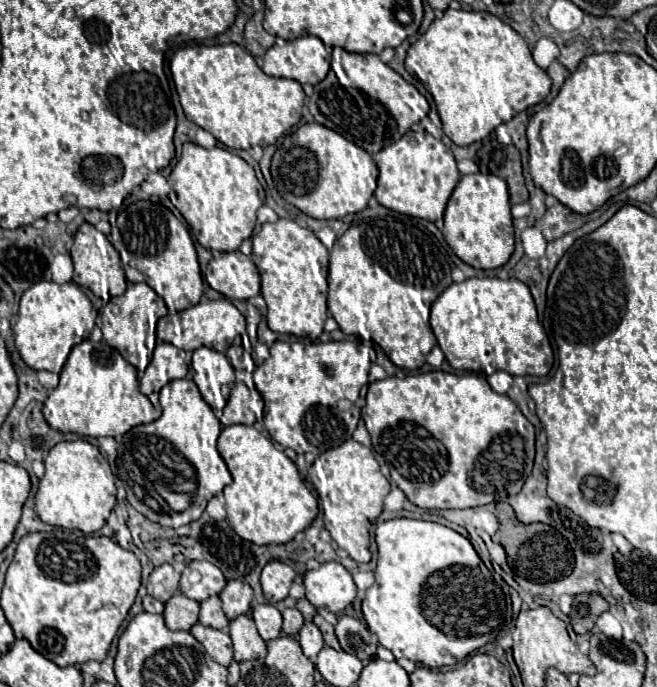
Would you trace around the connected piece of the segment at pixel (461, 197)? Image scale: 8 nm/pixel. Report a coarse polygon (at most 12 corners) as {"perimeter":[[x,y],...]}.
{"perimeter":[[461,176],[443,238],[473,268],[507,264],[515,232],[507,182]]}

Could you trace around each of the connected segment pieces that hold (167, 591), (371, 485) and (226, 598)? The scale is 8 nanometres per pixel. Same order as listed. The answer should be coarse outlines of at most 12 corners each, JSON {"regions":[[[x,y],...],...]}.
{"regions":[[[171,564],[151,572],[147,592],[167,602],[179,592],[179,574]],[[355,440],[323,452],[307,477],[325,528],[369,562],[369,528],[391,490]],[[229,580],[219,596],[227,620],[249,614],[249,584]]]}

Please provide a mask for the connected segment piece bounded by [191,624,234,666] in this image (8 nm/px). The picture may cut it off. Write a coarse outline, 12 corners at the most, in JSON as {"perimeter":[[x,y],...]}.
{"perimeter":[[195,624],[191,634],[221,666],[234,660],[231,636]]}

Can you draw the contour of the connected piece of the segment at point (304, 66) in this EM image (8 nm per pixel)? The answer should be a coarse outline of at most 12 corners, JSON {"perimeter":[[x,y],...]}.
{"perimeter":[[315,36],[279,42],[263,56],[263,72],[319,84],[334,48]]}

